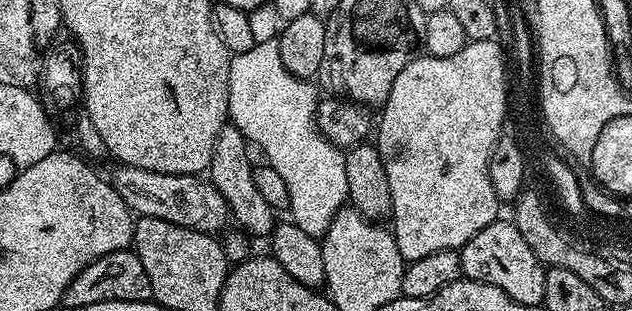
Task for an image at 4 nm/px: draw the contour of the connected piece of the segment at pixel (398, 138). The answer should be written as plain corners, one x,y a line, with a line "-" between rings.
497,39
493,40
472,40
467,43
466,47
460,49
456,54
448,58
440,58
429,54
423,55
423,60
419,58
411,59
404,70
396,78
396,82
390,91
390,97
386,99
382,112
382,125
377,125
376,136
378,132
378,141
376,147
378,155
382,157
382,164
388,174
388,186
392,194
392,231
394,241
398,247
398,253
402,256
403,261
419,260
433,252
448,252
451,250
461,249
463,244
484,230
489,224
495,223
500,207
498,195
494,192
494,187
490,181
490,153
494,151
495,144
500,139
500,133
503,131
503,118
505,107
503,105
503,79
504,71
501,68
499,53
503,45

